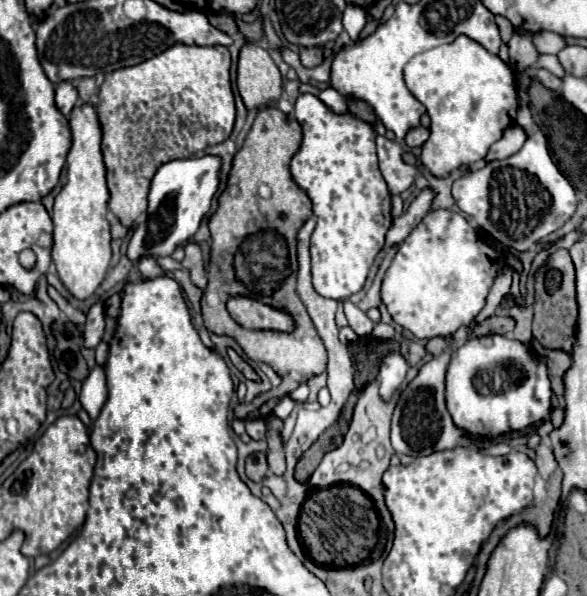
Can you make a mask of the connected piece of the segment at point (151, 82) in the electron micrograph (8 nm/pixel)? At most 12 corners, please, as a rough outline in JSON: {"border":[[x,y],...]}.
{"border":[[172,45],[98,89],[110,211],[234,127],[230,53]]}

